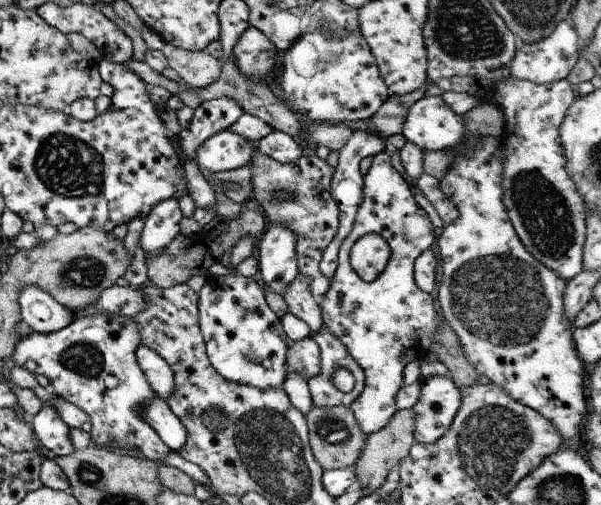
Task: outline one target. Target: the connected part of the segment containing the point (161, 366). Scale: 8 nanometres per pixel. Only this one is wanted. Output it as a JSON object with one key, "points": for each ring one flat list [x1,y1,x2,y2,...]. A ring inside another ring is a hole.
{"points":[[141,344,134,355,147,383,155,391,155,396,161,400,167,399,173,391,173,375,167,363,157,353]]}

